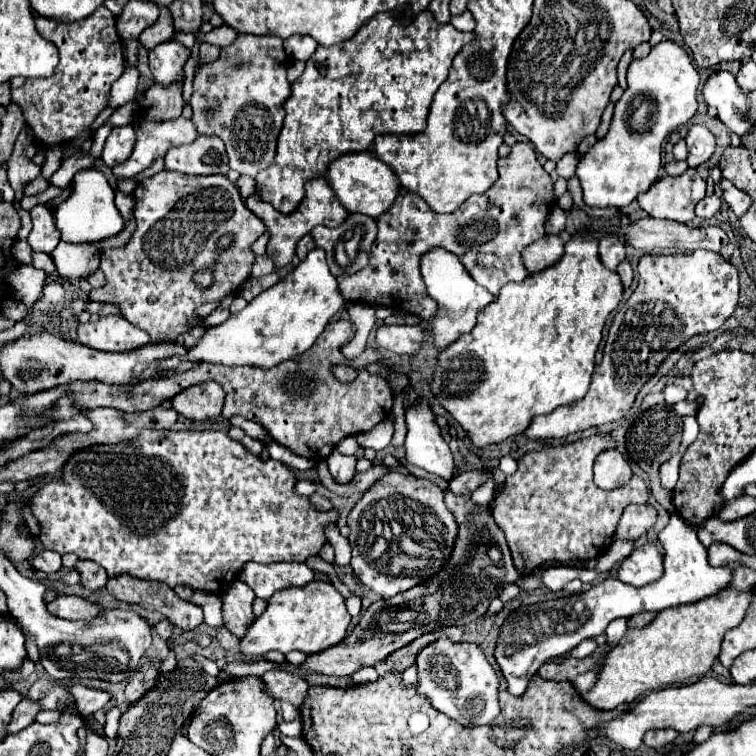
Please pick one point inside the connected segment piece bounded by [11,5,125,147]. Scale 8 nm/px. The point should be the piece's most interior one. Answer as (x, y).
(62, 107)

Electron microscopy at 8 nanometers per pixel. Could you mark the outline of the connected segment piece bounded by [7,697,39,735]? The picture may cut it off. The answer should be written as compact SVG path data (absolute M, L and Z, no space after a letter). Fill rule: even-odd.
M23 697L23 701L15 707L15 711L11 715L11 721L9 721L9 727L7 727L7 735L13 735L13 733L21 731L25 725L31 725L35 721L37 713L39 713L37 703L33 703L31 699Z

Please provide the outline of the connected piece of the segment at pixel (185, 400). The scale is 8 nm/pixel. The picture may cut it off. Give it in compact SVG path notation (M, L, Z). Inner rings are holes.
M205 381L205 383L193 385L193 387L177 393L171 399L171 403L173 403L173 409L177 413L185 415L187 419L203 421L203 419L221 415L223 399L225 399L223 387L219 387L213 381Z

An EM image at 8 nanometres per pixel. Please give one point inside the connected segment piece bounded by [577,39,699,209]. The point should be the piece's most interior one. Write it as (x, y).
(626, 161)

